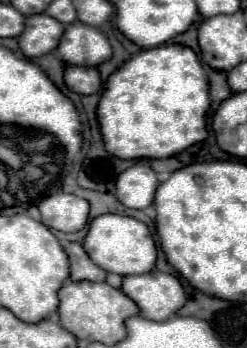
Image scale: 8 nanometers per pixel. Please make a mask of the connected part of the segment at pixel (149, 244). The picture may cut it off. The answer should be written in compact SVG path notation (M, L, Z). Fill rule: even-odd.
M104 214L104 216L94 218L90 222L90 228L88 228L88 234L86 234L82 246L94 264L104 268L106 272L114 272L120 276L150 272L156 262L156 244L152 240L146 224L140 220L134 220L130 216Z

